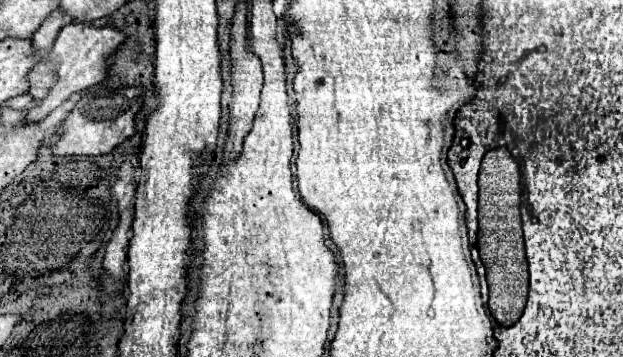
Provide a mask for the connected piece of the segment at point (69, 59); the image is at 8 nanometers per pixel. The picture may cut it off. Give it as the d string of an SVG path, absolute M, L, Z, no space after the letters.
M66 24L46 62L56 70L56 80L54 80L54 86L48 90L48 96L40 102L36 102L28 112L26 112L26 122L40 122L42 118L46 118L54 108L58 108L64 100L68 100L68 96L72 92L82 92L98 82L104 80L106 76L106 56L110 56L110 52L114 52L114 48L118 48L118 42L122 42L124 36L114 30L112 26L100 26L100 28L94 28L90 24Z

